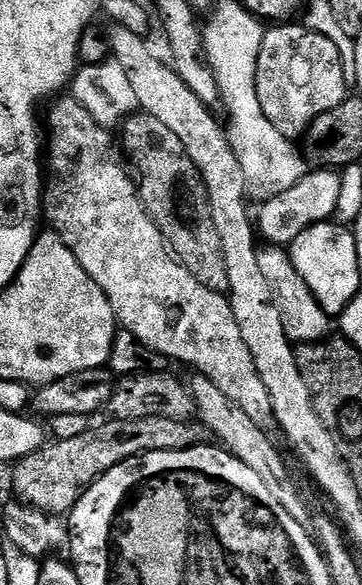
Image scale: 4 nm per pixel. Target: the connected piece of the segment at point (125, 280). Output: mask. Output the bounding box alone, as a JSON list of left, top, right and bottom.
[44,95,275,431]

